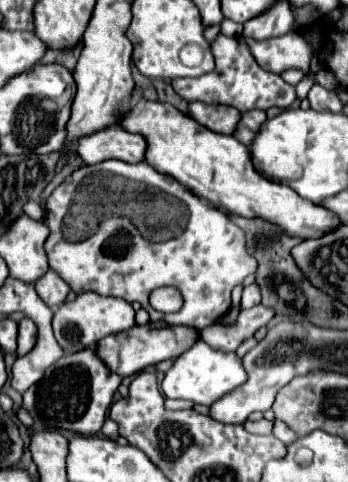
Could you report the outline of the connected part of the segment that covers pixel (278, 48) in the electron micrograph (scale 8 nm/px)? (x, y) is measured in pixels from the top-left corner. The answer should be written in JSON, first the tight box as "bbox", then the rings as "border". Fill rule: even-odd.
{"bbox":[244,32,312,74],"border":[[[288,32],[280,38],[268,38],[268,42],[252,42],[252,38],[244,38],[244,42],[264,70],[280,74],[288,68],[300,68],[304,74],[308,74],[312,50],[298,36],[298,32]]]}

